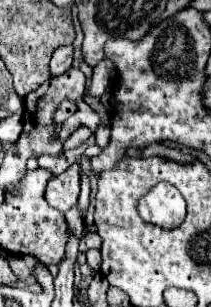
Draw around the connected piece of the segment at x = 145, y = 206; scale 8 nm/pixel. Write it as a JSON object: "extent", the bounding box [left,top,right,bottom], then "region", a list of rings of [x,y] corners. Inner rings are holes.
{"extent":[138,183,186,227],"region":[[[160,183],[152,187],[144,199],[140,199],[138,213],[148,223],[156,223],[160,227],[176,227],[186,217],[186,202],[180,191],[170,183]]]}

